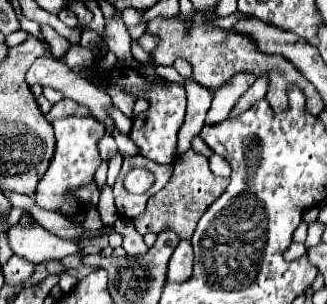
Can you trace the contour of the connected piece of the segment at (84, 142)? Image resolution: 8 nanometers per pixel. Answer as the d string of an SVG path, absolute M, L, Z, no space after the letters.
M68 116L68 118L62 118L60 122L54 122L52 126L56 134L56 152L50 162L50 168L46 170L42 182L38 184L36 204L44 210L52 210L62 216L74 216L82 210L82 200L74 192L88 186L94 180L98 166L102 164L102 158L98 152L102 126L100 122L96 122L94 116Z

